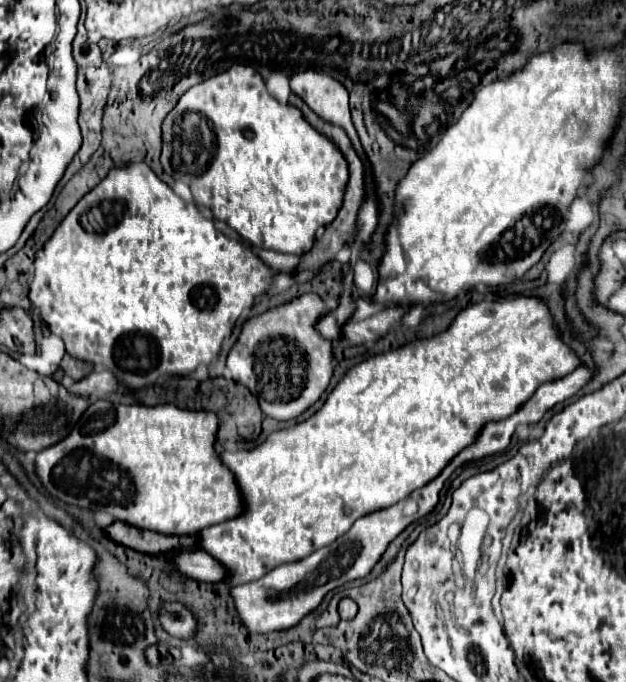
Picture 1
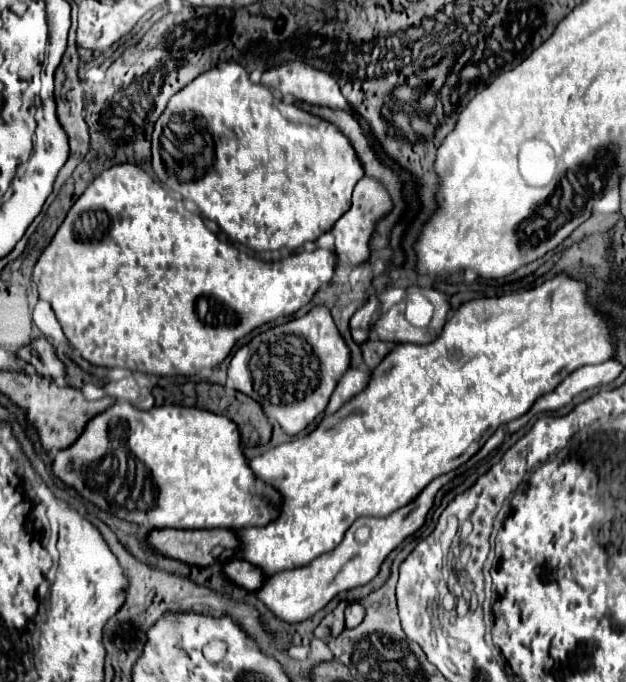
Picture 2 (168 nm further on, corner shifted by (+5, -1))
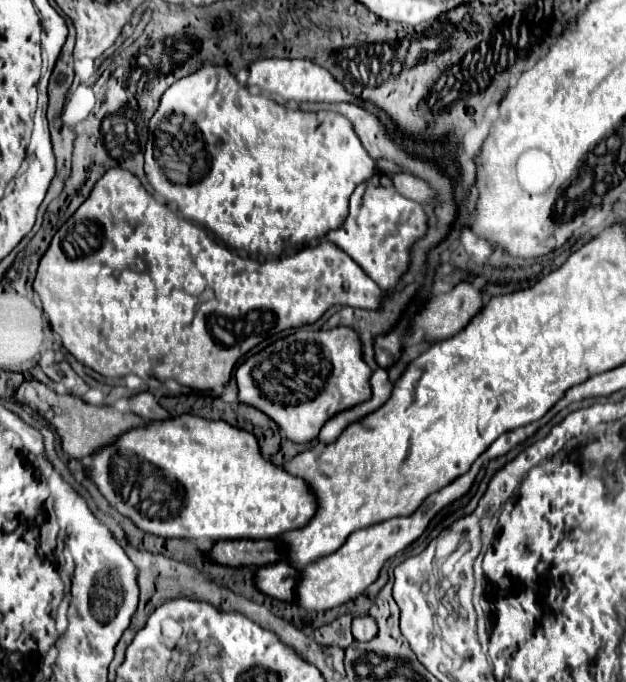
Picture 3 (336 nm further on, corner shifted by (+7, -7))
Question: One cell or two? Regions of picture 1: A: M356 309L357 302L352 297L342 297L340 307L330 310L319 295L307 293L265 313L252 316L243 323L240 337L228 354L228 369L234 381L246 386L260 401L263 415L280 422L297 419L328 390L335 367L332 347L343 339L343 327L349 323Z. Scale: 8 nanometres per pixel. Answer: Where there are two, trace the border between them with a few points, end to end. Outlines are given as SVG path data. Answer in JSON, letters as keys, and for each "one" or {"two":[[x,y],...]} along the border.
{"A":{"two":[[329,309],[317,321],[315,326],[323,336],[334,344]]}}

